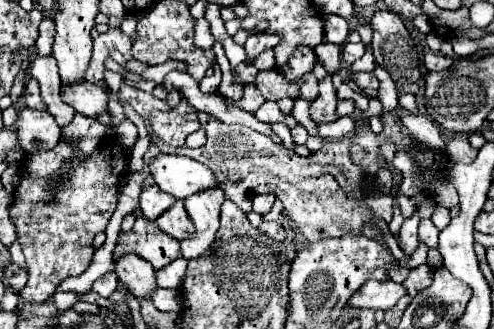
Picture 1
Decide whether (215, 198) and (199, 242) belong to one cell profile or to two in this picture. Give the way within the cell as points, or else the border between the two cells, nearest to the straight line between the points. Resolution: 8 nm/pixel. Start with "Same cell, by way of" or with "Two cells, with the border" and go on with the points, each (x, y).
Same cell, by way of (209, 233)

